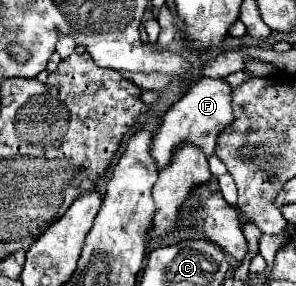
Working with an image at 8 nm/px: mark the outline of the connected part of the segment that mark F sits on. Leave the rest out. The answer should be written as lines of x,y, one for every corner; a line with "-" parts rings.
200,78
164,116
164,122
160,128
154,132
152,144
150,144
150,154
156,162
156,168
162,170
172,162
174,150
180,144
192,144
198,146
206,156
214,154
216,148
216,138
222,132
222,128
230,126
232,108
230,108
230,96
232,88
220,80
220,78

